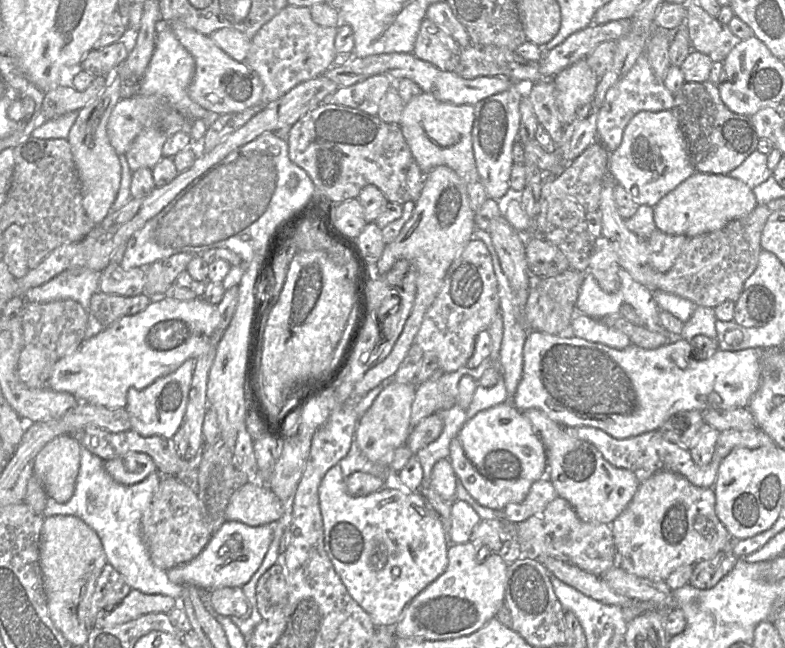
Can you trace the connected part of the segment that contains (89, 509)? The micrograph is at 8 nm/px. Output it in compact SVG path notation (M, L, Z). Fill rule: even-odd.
M81 447L81 461L72 497L59 503L48 498L43 518L53 515L73 515L82 519L99 536L106 560L126 580L131 589L145 594L162 594L178 600L184 585L172 583L167 576L167 570L156 566L148 553L142 537L141 520L145 510L152 501L161 475L156 470L142 481L124 485L116 482L106 471L105 461Z

